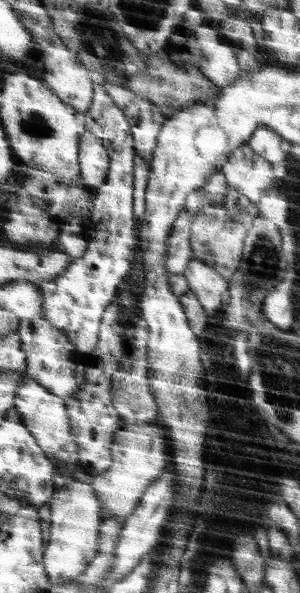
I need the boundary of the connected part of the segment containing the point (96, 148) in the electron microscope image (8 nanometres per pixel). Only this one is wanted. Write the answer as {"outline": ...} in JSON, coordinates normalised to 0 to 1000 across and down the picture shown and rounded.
{"outline":[[[287,221],[263,241],[267,300],[283,315],[317,320],[343,314],[370,288],[370,266],[337,233]]]}

